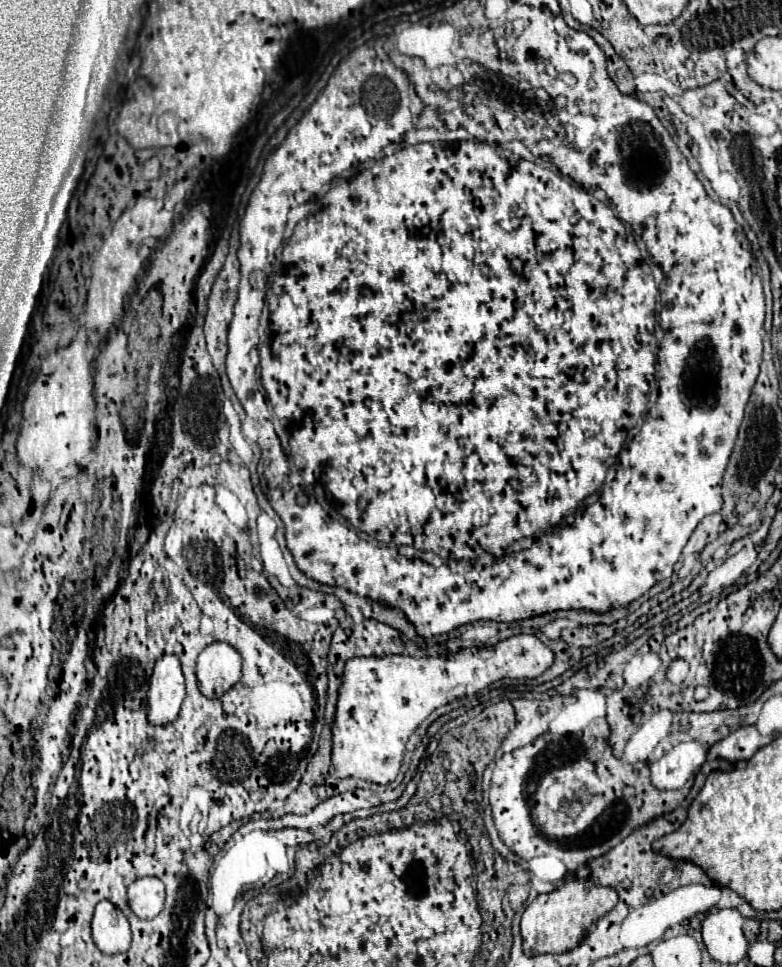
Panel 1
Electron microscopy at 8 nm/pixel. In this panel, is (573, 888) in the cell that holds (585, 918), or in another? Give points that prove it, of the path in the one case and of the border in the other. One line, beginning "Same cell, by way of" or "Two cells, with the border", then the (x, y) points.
Same cell, by way of (587, 917)

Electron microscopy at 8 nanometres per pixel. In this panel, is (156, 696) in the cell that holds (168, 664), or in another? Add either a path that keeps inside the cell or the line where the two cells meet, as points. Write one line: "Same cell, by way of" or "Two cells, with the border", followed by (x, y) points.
Same cell, by way of (155, 695)

